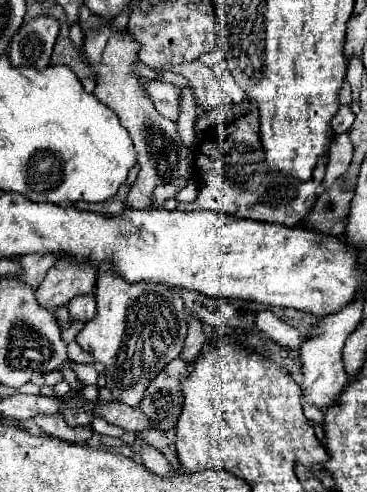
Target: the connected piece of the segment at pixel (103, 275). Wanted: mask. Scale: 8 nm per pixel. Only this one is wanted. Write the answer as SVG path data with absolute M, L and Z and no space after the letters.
M104 266L104 270L98 270L96 302L96 318L84 324L76 342L82 350L92 354L94 362L106 366L106 386L112 398L138 408L152 378L182 352L188 328L188 314L182 306L182 298L174 288L164 284L130 284Z

